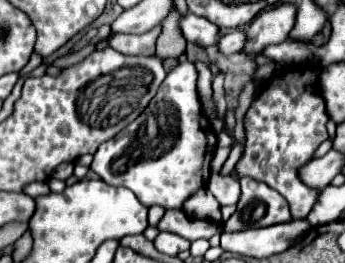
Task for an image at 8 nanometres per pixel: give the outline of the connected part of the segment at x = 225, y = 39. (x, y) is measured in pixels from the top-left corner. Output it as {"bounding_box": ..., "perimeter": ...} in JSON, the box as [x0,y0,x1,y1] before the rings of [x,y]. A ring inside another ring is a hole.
{"bounding_box":[218,29,246,55],"perimeter":[[[236,29],[236,31],[232,31],[232,33],[222,35],[222,39],[218,41],[218,51],[220,51],[222,55],[232,55],[232,53],[238,53],[238,51],[242,51],[244,41],[246,41],[244,31],[242,31],[242,29]]]}

